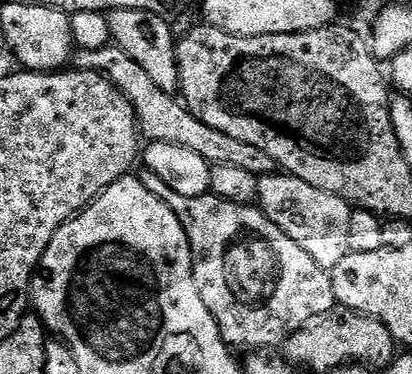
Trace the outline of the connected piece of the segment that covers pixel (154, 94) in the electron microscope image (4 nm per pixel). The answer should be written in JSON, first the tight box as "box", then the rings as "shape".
{"box":[74,43,278,178],"shape":[[[114,43],[98,51],[79,50],[75,54],[74,65],[77,69],[102,74],[124,92],[126,99],[134,107],[136,122],[145,142],[178,143],[178,147],[190,147],[190,151],[202,155],[202,159],[206,159],[211,166],[239,167],[242,171],[250,171],[250,175],[259,178],[277,172],[278,166],[274,163],[274,159],[270,159],[270,155],[266,155],[266,151],[254,147],[251,143],[230,139],[230,135],[222,135],[222,131],[214,131],[214,127],[202,123],[202,119],[195,117],[183,100],[162,91],[162,87],[157,87],[154,79],[146,75],[145,69],[138,67],[138,63],[134,63],[134,59],[130,59],[130,55],[126,55],[126,51],[122,51]]]}

